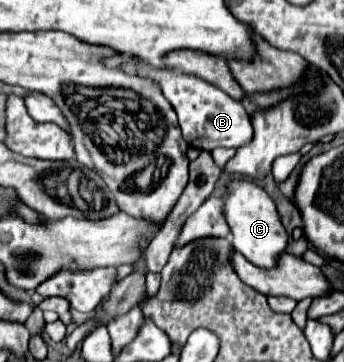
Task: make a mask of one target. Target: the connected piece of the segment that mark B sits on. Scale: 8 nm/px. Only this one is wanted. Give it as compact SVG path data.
M116 53L114 57L104 57L102 63L108 69L122 69L126 75L138 75L138 77L154 81L160 87L162 95L168 99L168 103L174 107L180 129L182 129L182 137L186 139L190 147L212 151L216 147L236 149L240 145L250 143L250 137L254 135L252 125L250 125L250 115L244 111L244 107L236 99L232 99L228 93L214 87L212 83L200 77L176 71L176 69L146 63L128 53Z

